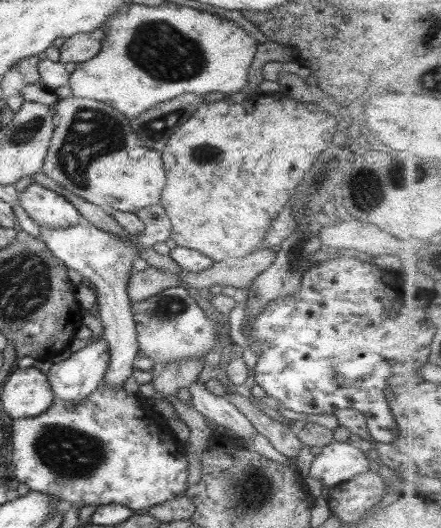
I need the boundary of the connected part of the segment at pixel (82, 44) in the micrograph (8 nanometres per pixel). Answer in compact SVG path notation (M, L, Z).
M98 27L89 33L75 34L68 37L63 44L58 47L59 62L61 64L79 64L88 61L98 51L103 41L104 33Z

